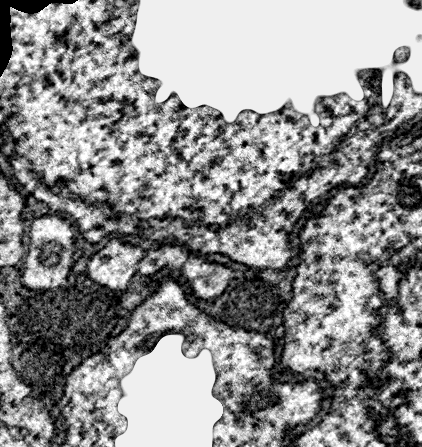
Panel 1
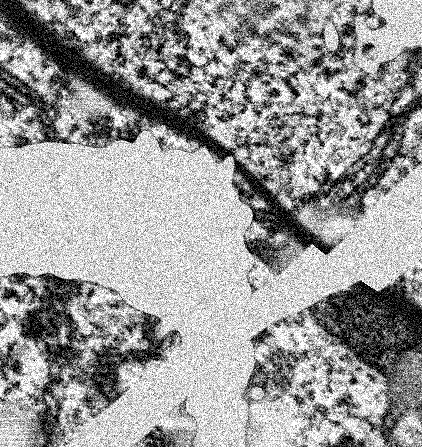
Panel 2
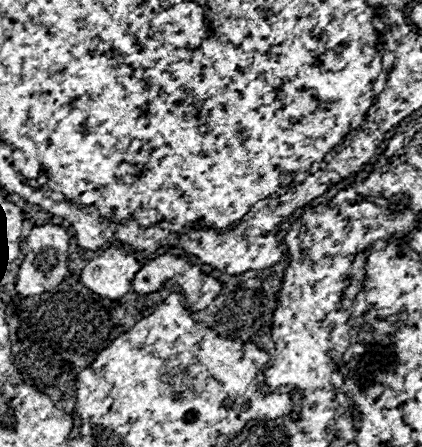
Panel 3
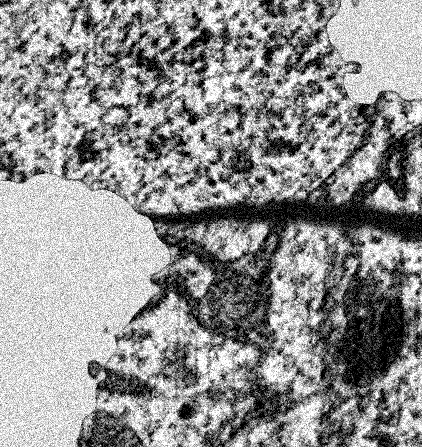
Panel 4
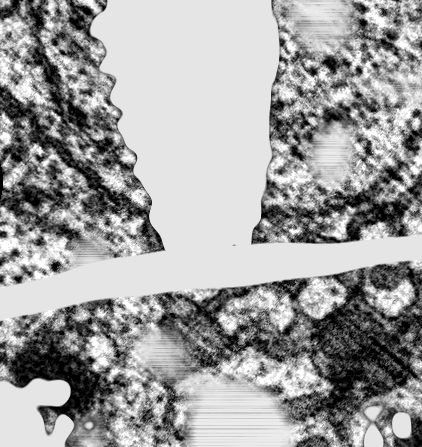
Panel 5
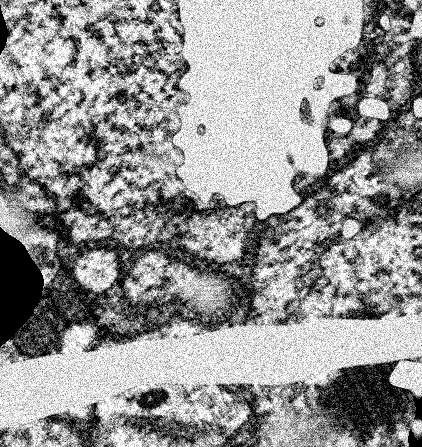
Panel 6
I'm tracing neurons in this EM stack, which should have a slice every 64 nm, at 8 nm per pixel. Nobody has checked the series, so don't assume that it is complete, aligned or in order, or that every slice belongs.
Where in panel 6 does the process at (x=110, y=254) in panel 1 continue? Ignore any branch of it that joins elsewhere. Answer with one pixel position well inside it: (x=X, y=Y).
(x=97, y=270)

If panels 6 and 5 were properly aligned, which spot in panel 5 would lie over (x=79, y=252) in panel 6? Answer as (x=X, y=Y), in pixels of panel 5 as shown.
(x=343, y=281)

